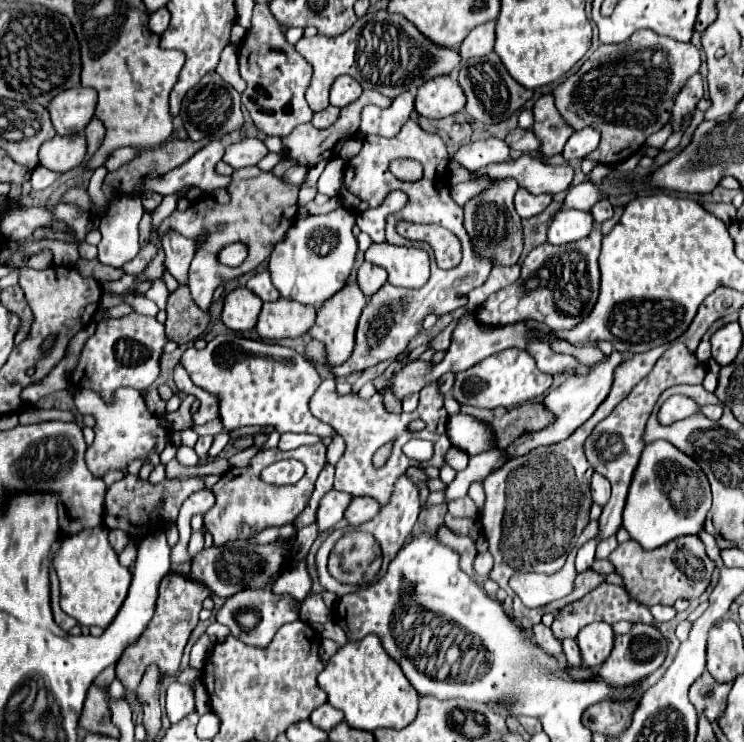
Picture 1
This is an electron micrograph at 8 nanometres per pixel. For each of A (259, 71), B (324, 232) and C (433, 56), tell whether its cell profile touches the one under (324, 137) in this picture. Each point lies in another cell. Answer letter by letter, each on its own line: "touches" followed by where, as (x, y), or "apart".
A: touches (295, 127)
B: apart
C: touches (379, 92)

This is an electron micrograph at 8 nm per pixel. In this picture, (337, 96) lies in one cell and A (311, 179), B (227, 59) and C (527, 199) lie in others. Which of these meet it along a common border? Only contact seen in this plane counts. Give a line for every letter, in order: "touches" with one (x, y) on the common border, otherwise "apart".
A: apart
B: apart
C: apart

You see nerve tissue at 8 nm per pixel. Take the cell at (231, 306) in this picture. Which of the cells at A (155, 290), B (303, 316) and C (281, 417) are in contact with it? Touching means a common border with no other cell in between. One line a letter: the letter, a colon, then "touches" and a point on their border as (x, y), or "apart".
A: apart
B: touches (258, 315)
C: touches (237, 332)

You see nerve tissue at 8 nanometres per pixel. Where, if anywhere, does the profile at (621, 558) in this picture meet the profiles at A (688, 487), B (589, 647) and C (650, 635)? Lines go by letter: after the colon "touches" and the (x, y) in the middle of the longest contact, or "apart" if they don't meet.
A: touches (660, 545)
B: apart
C: apart

